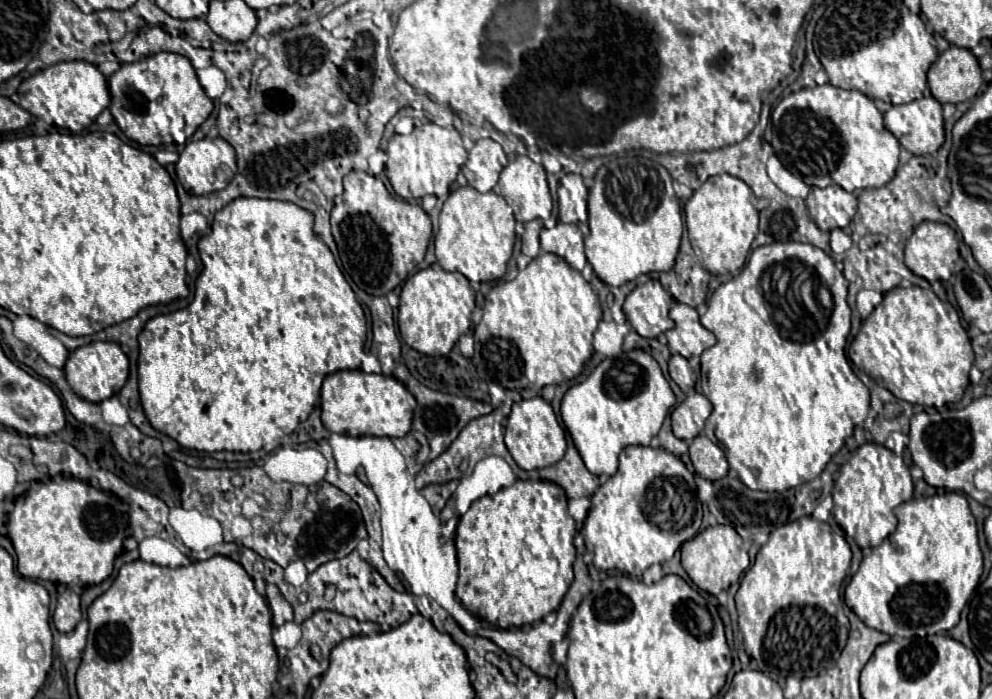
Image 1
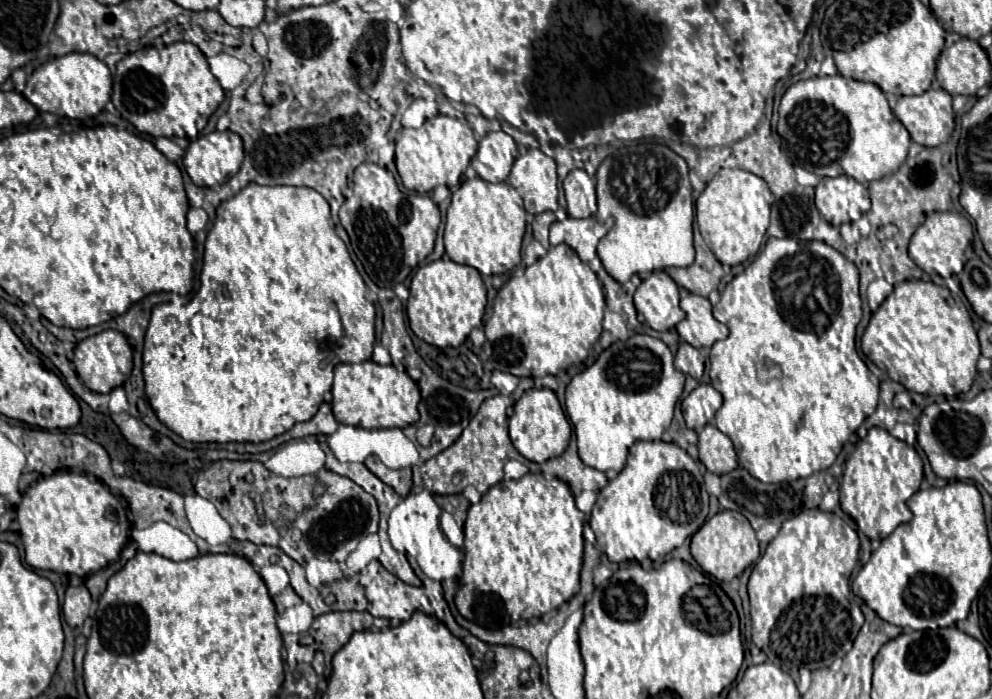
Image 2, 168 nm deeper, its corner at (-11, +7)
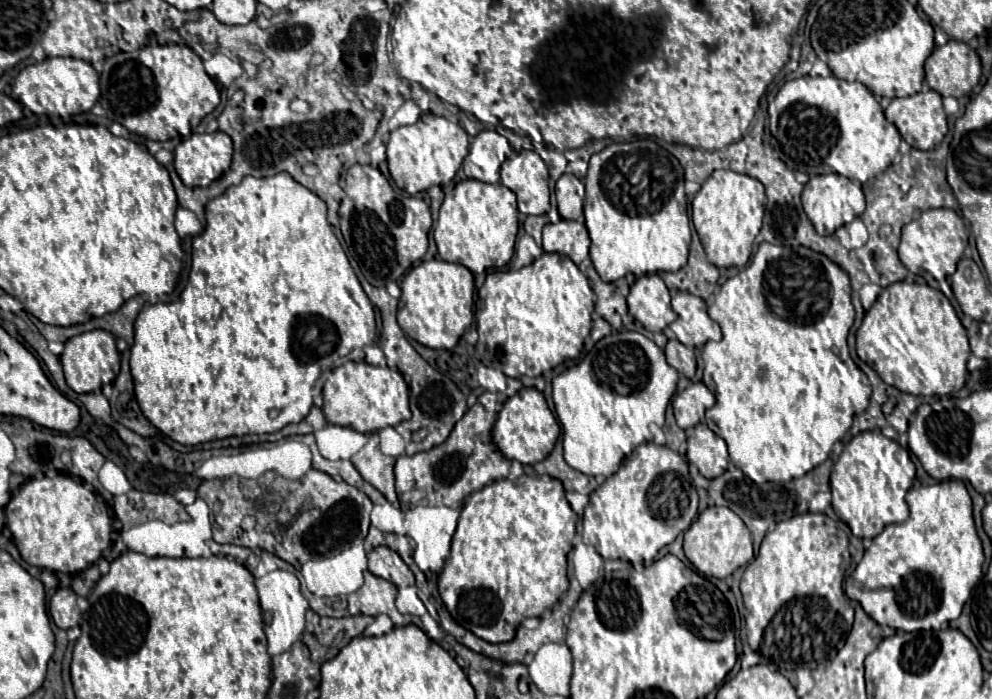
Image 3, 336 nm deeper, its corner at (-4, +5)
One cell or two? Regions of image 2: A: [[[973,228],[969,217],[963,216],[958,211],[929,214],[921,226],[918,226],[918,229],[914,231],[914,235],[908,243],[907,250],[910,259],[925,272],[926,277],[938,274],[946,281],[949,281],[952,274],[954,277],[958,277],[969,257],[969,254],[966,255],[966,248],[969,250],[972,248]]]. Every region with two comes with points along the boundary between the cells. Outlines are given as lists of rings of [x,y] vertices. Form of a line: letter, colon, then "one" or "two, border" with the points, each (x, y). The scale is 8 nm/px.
A: one

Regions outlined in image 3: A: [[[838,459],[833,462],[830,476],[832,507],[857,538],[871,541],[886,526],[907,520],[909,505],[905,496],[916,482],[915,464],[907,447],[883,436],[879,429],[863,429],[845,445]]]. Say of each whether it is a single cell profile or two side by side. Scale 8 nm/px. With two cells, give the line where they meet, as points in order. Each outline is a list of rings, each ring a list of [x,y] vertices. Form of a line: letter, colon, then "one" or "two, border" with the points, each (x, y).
A: one

